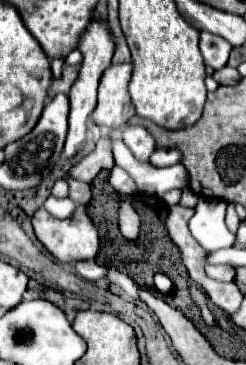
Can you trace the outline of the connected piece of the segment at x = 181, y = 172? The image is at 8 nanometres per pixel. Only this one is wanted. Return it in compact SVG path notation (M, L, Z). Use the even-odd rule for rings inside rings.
M113 140L113 156L115 164L121 166L125 172L131 174L135 180L139 192L151 194L151 196L163 196L167 190L173 188L185 188L189 178L185 166L169 166L169 168L155 168L149 162L139 162L133 158L129 148L121 140Z

